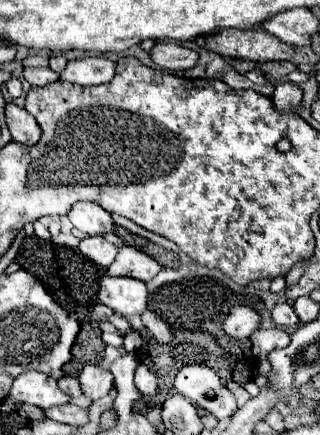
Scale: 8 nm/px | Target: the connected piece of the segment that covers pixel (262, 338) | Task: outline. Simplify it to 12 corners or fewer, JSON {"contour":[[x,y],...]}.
{"contour":[[280,328],[256,330],[250,336],[252,352],[266,360],[274,348],[290,344]]}

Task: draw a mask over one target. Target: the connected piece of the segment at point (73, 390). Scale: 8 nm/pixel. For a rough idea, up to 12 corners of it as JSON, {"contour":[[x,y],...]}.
{"contour":[[62,376],[58,386],[72,398],[82,394],[76,376]]}

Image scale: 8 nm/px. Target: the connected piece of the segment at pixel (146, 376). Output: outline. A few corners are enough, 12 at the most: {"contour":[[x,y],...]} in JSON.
{"contour":[[146,366],[136,368],[134,386],[142,396],[154,396],[158,378]]}

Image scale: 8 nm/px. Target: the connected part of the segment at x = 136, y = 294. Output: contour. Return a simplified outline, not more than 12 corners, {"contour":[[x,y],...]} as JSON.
{"contour":[[104,276],[98,298],[122,316],[146,310],[148,290],[136,278]]}

